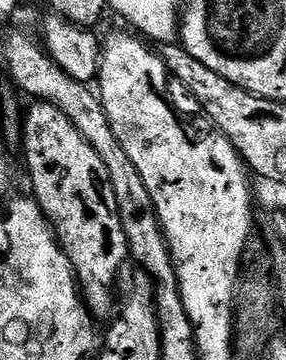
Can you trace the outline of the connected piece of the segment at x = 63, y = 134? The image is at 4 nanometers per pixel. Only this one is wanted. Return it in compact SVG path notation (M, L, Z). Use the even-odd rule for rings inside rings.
M35 100L32 103L32 106L25 110L25 121L21 126L21 147L23 146L24 152L27 153L27 170L31 173L30 193L43 209L43 215L47 217L47 222L59 239L59 247L75 269L75 277L85 295L87 309L96 319L103 318L111 309L116 309L111 285L114 284L119 269L129 262L128 243L122 221L119 219L115 189L110 183L109 171L105 168L103 159L74 126L73 120L69 120L69 116L52 102Z

